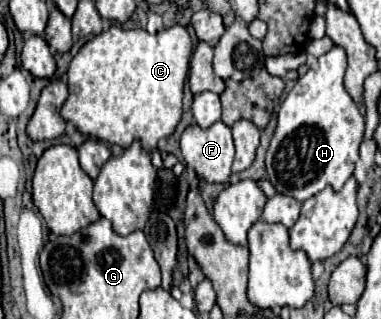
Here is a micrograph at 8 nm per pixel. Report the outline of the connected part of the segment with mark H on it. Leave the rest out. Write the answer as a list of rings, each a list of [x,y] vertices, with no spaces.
[[[333,46],[327,54],[317,58],[317,64],[295,82],[281,102],[277,130],[267,150],[267,178],[277,192],[289,194],[299,202],[315,196],[329,184],[339,190],[349,180],[359,160],[365,120],[343,86],[345,68],[345,50]]]

